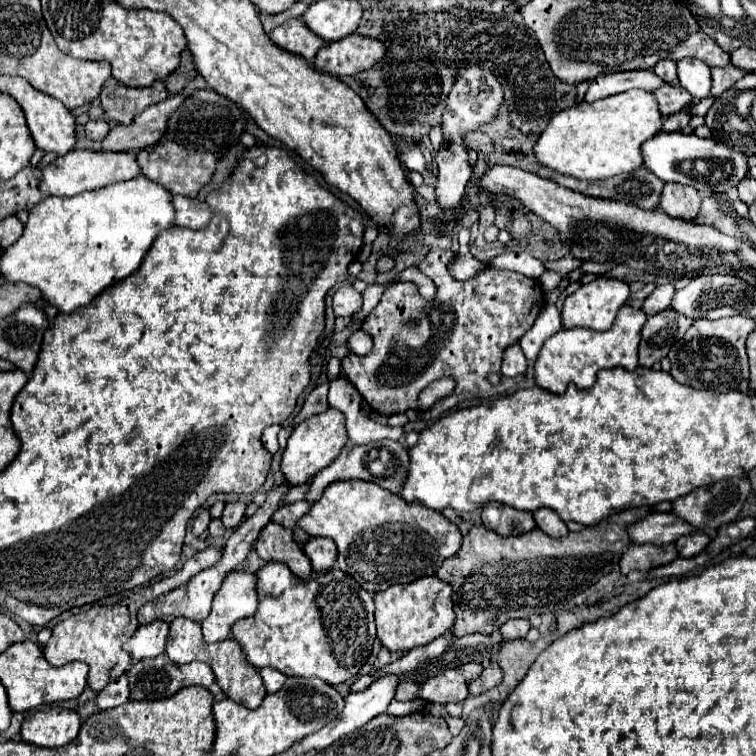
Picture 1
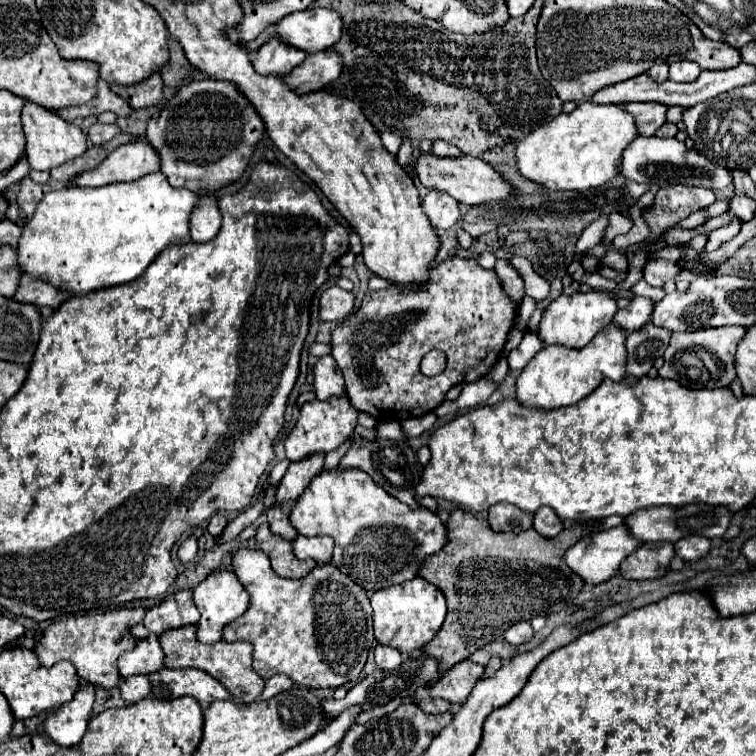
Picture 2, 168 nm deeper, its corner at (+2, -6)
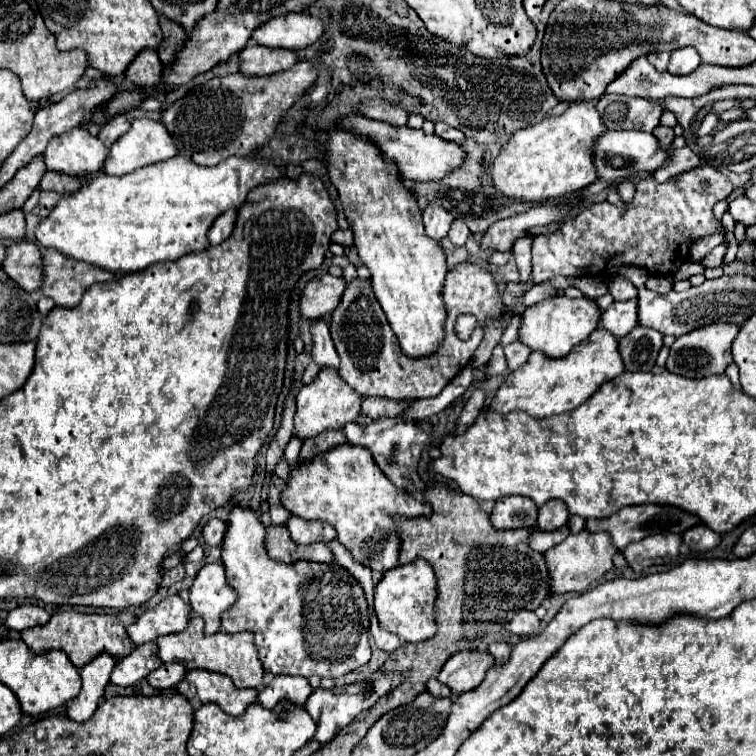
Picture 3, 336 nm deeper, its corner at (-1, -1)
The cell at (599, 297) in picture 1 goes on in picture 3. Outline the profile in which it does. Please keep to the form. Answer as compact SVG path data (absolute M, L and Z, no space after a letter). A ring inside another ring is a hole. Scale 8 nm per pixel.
M560 294L558 298L542 300L522 312L518 340L526 344L532 352L542 352L548 358L562 358L572 350L572 346L582 342L582 338L590 336L590 332L600 322L600 314L602 312L594 304L594 300L588 300L588 298L574 300Z

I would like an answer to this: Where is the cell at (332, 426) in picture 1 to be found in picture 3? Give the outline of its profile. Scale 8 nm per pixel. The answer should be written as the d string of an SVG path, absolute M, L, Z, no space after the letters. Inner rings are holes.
M328 366L322 368L310 384L304 384L304 388L296 396L296 402L298 402L298 410L294 416L294 430L296 430L294 434L306 440L306 438L314 438L314 434L318 436L324 430L340 430L344 428L344 424L354 422L356 416L360 414L362 396L350 390L350 386L342 382L338 372Z

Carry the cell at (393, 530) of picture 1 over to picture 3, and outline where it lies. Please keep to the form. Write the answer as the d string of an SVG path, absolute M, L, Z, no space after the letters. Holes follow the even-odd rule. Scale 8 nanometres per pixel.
M348 442L334 446L334 450L316 454L314 460L292 464L286 486L280 494L280 502L294 516L332 524L338 540L352 552L352 556L380 572L398 566L398 528L390 514L416 518L432 512L426 502L420 502L408 492L398 490L382 474L382 470L378 470L370 450L364 446L350 446Z

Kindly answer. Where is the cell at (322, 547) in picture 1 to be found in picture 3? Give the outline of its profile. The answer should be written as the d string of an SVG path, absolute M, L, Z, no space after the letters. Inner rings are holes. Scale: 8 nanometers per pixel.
M290 516L286 520L286 528L294 542L312 544L312 542L330 542L336 538L334 528L326 522L304 522L298 516Z

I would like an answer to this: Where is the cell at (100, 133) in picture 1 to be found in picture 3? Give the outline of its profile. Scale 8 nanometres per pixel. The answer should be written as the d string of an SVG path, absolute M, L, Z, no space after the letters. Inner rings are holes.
M120 114L120 116L116 116L114 120L110 120L110 122L106 122L102 128L100 128L100 132L98 132L98 138L104 142L104 146L112 146L122 134L126 134L130 130L130 122L128 122L128 118L124 116L124 114Z

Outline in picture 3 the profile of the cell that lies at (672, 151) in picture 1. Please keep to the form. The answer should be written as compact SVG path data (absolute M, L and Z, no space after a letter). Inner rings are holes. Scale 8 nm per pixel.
M608 130L598 138L594 144L594 166L598 170L598 180L614 182L618 178L628 178L634 172L654 172L658 170L668 156L668 150L662 150L658 146L658 140L654 134L648 132L622 132L622 130Z

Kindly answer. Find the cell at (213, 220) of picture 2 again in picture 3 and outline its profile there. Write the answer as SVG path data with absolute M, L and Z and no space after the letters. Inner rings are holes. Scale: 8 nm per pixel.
M228 210L228 212L224 212L224 214L220 214L218 218L216 218L216 222L212 224L212 228L210 228L210 232L208 232L208 240L210 240L210 244L220 244L220 242L224 242L230 234L232 234L232 230L234 230L234 222L236 222L236 212L232 210Z

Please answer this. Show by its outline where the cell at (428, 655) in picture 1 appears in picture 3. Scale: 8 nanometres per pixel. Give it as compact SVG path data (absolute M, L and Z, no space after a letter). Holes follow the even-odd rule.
M374 672L368 680L364 682L356 682L356 684L350 684L350 686L342 686L342 688L332 688L332 690L314 690L310 694L310 700L304 704L306 706L306 712L310 712L310 716L314 718L318 730L314 734L314 742L320 742L320 744L326 744L330 742L336 732L344 726L348 726L360 712L372 708L382 696L386 696L394 686L402 684L406 680L404 674L382 674L382 672Z

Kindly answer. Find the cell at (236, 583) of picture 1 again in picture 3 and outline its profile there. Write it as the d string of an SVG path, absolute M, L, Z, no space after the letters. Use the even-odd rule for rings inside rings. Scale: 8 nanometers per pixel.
M204 564L194 584L190 586L190 606L206 626L204 634L216 634L220 630L220 616L236 602L234 590L226 584L226 574L222 564Z

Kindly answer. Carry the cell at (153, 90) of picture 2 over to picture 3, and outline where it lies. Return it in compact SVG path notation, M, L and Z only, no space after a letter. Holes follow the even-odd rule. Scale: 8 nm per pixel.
M142 50L134 62L130 62L126 70L126 80L130 80L136 86L156 86L162 76L162 62L156 54L156 50Z

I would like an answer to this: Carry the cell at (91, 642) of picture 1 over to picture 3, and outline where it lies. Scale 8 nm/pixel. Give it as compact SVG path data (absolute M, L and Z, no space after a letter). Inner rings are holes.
M58 612L44 626L34 626L20 632L20 638L34 650L36 654L46 650L64 650L70 662L76 668L82 668L90 660L94 660L100 652L110 652L116 660L124 658L132 650L132 642L126 636L126 624L136 622L132 612L118 614L82 614L82 612Z

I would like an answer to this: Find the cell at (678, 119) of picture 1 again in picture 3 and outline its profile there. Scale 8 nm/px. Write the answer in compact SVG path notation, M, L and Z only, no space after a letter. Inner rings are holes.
M658 126L654 130L654 134L658 136L658 144L662 146L662 150L668 150L672 146L672 140L674 140L674 132L672 128L666 128L666 126Z

